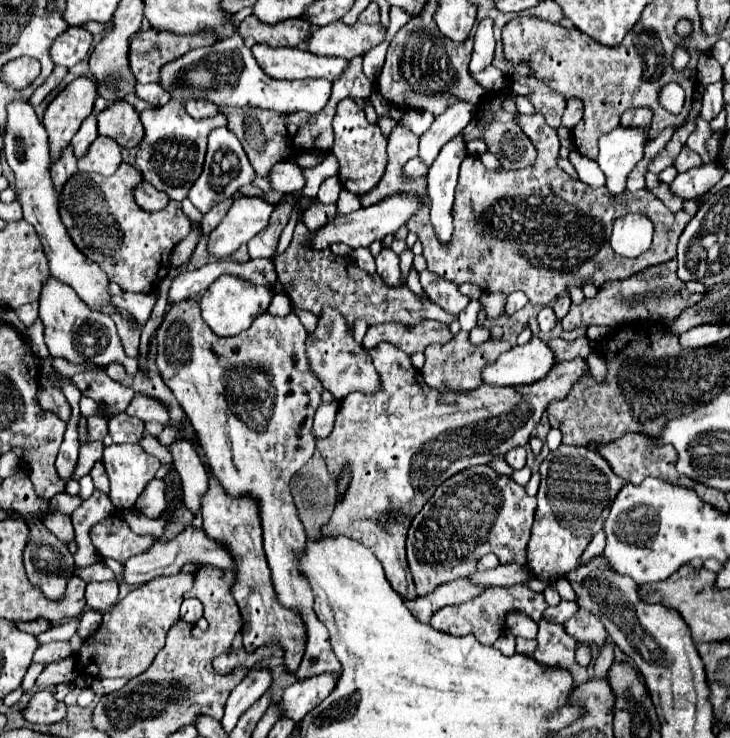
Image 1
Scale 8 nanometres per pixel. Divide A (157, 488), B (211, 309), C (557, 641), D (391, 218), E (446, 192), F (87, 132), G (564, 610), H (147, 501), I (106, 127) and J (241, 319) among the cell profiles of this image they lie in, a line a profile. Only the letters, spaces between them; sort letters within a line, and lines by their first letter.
A H
B J
C
D
E
F
G
I

